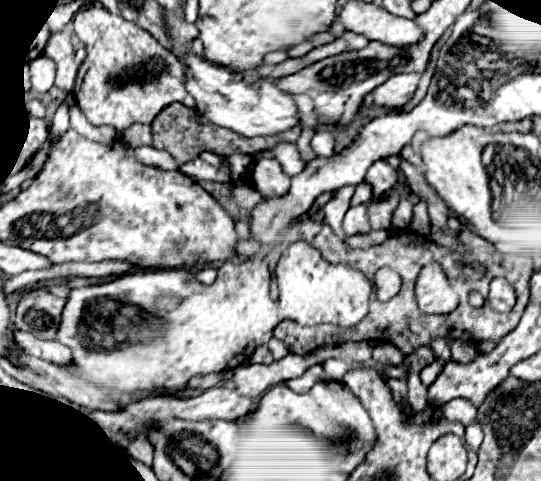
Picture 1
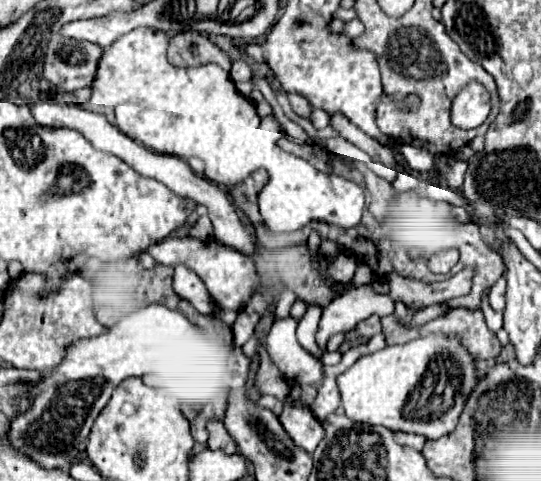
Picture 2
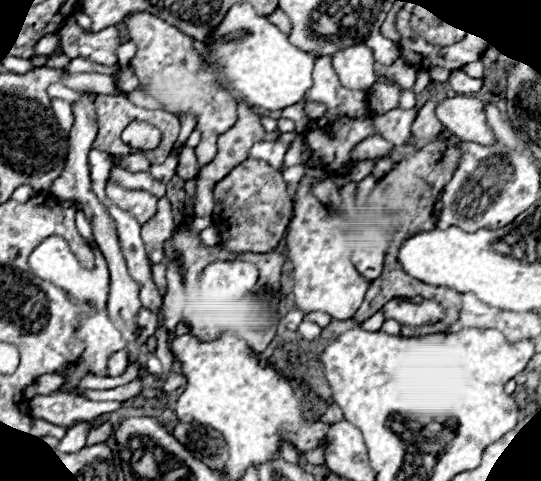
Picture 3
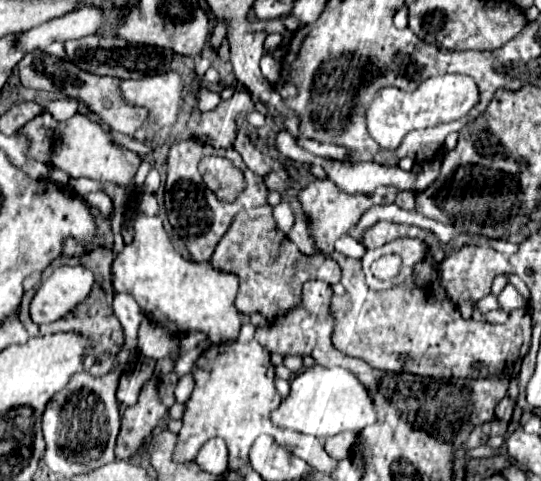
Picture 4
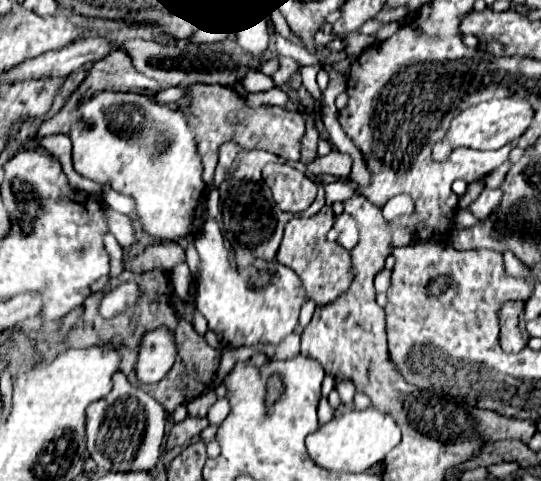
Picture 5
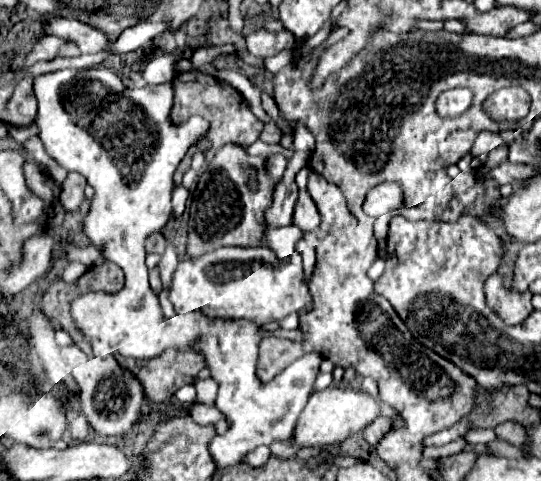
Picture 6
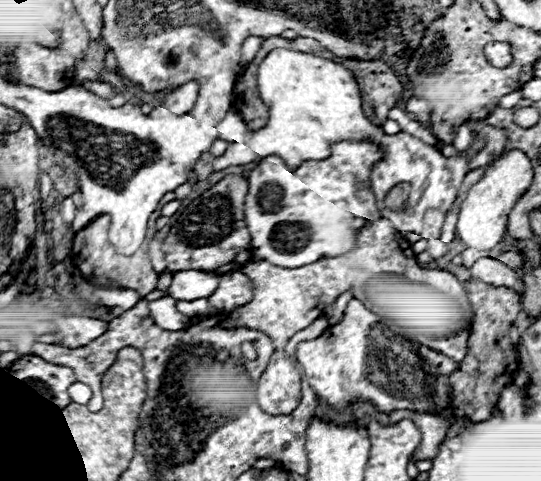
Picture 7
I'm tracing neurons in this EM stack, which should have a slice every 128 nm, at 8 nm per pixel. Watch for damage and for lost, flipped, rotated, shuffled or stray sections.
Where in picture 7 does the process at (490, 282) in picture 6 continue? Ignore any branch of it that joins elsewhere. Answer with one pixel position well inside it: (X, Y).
(433, 430)

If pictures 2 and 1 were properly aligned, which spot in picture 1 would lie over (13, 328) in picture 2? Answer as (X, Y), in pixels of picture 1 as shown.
(102, 50)

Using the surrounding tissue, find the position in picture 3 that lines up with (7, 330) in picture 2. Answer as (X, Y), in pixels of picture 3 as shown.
(530, 340)

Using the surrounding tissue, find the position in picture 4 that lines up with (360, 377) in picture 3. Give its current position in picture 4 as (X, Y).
(68, 211)

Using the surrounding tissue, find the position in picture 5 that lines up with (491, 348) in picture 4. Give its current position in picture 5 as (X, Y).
(531, 375)

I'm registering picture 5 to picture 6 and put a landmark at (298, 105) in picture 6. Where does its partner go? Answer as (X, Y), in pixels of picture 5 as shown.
(335, 124)

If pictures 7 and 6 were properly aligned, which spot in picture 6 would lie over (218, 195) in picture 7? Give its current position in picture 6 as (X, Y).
(191, 232)

